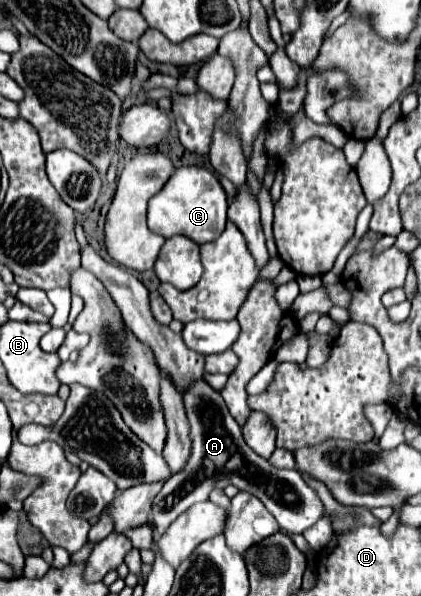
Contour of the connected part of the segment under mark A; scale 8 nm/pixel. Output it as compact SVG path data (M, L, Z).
M203 378L183 394L183 402L191 426L193 452L187 466L179 474L171 476L153 500L151 522L155 524L157 534L163 534L167 526L193 504L209 500L213 488L225 488L227 484L253 492L275 516L281 530L289 534L303 534L323 516L323 502L319 500L317 492L299 476L297 470L277 470L245 444L241 426L229 414L225 400L219 392L211 390Z

